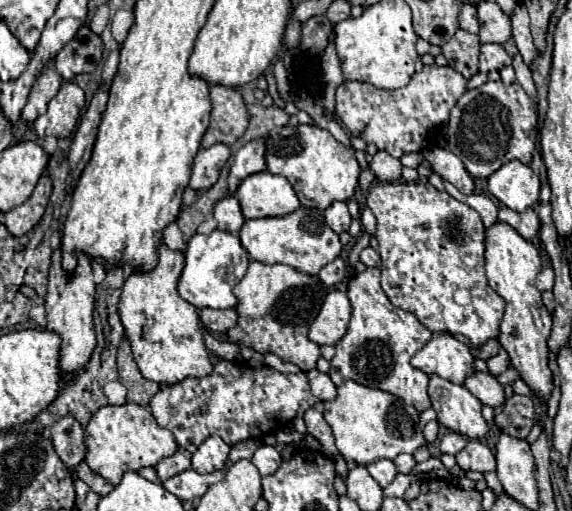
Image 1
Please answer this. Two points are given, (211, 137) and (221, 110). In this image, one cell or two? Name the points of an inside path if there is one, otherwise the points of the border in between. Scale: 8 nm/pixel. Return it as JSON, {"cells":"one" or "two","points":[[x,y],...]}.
{"cells":"one","points":[[214,124]]}

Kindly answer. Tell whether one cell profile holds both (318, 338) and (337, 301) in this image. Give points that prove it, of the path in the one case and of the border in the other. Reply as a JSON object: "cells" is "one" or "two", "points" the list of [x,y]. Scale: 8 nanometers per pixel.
{"cells":"one","points":[[316,335]]}

